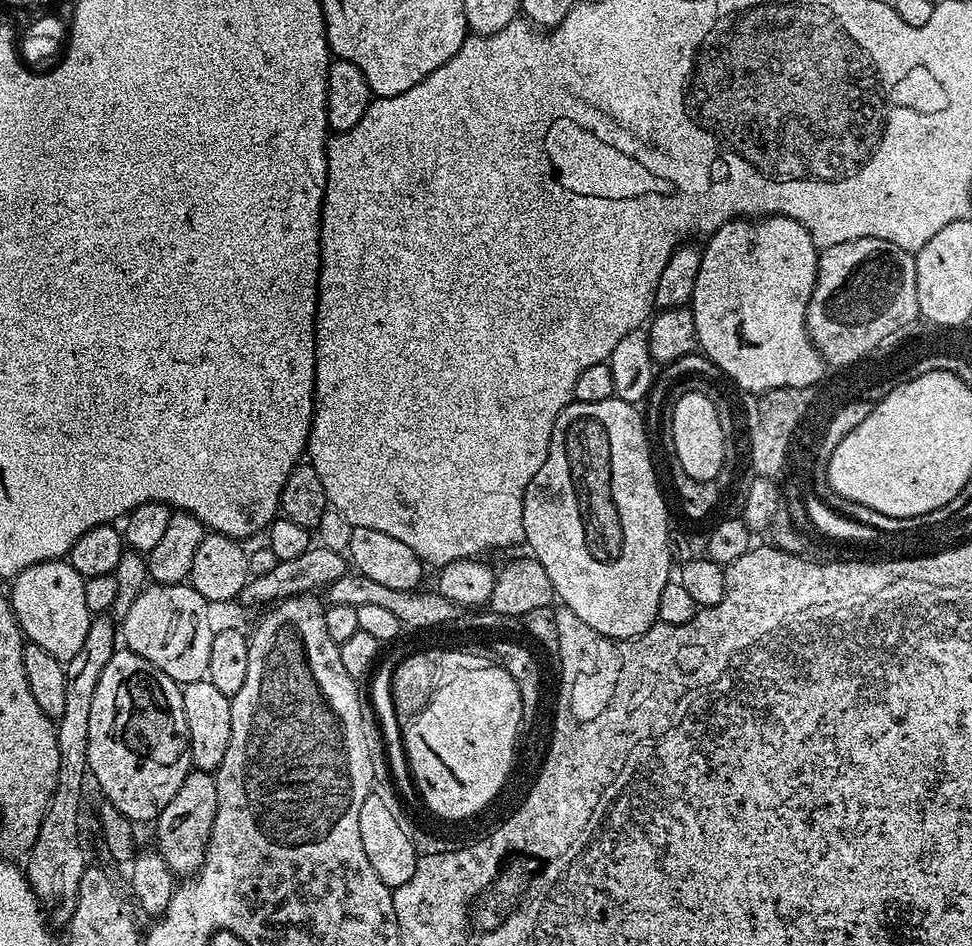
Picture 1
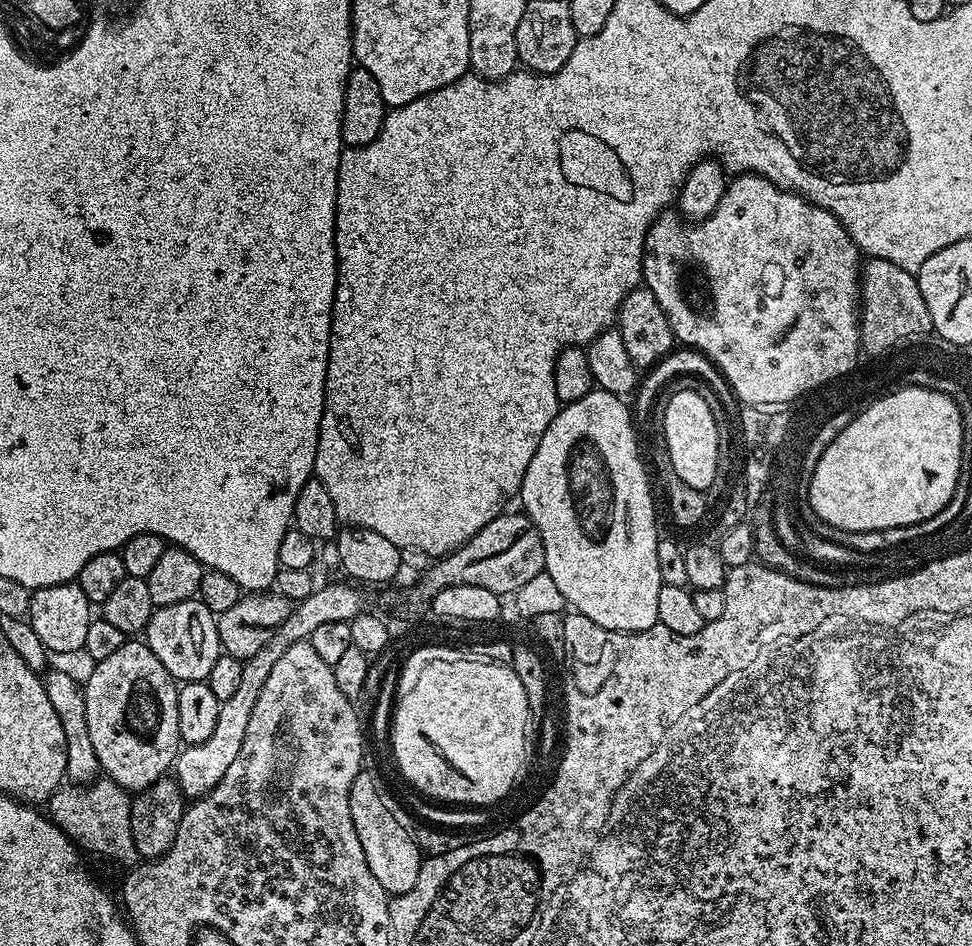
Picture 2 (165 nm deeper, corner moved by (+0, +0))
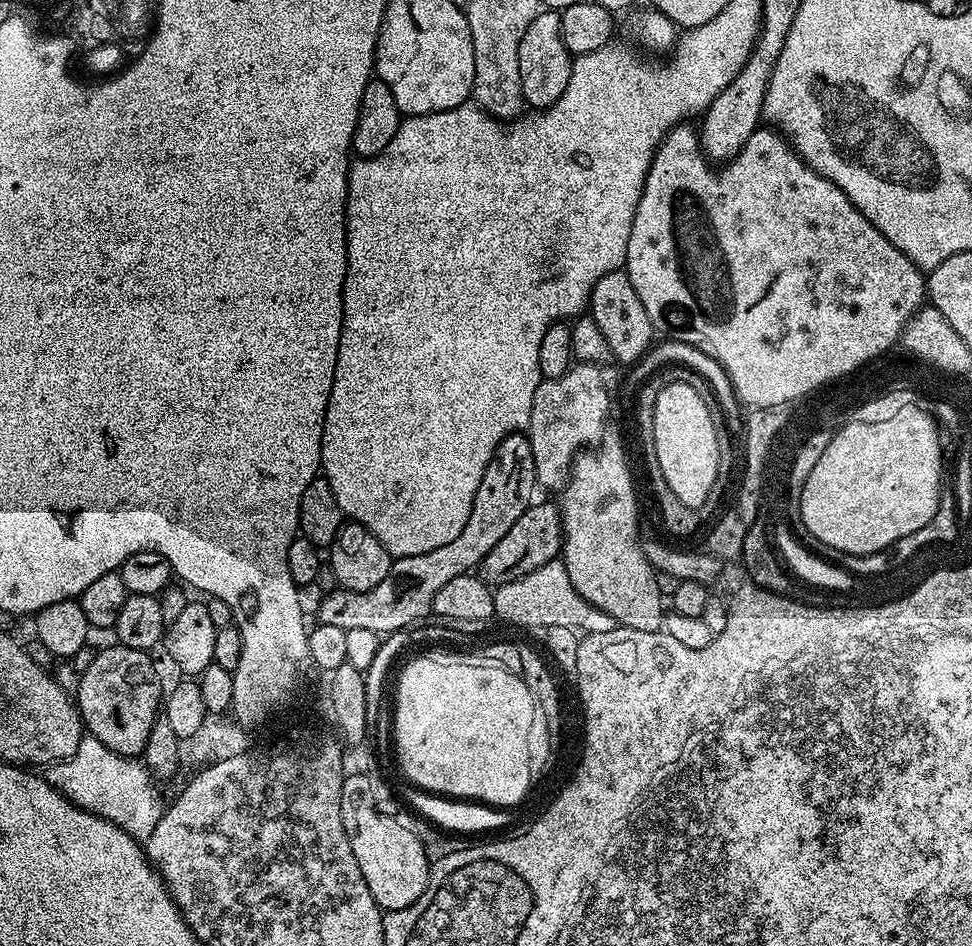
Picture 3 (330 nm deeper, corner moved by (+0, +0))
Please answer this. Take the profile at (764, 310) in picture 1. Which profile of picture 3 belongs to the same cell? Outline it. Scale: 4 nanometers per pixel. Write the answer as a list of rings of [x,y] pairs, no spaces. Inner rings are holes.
[[[685,122],[683,124],[677,124],[676,127],[668,131],[667,136],[665,136],[663,142],[660,143],[659,148],[657,148],[656,157],[652,159],[652,165],[646,174],[642,198],[638,202],[636,213],[634,214],[634,226],[630,230],[630,242],[626,246],[624,268],[630,278],[630,282],[634,282],[634,291],[637,292],[638,298],[642,298],[642,306],[646,306],[646,314],[650,314],[650,322],[652,323],[653,329],[660,331],[661,328],[670,339],[676,340],[675,343],[677,345],[689,344],[696,348],[702,346],[702,344],[722,344],[722,358],[724,358],[722,362],[728,364],[728,366],[722,366],[722,370],[726,370],[726,374],[730,378],[732,386],[738,386],[739,390],[739,388],[744,388],[744,380],[750,380],[750,378],[746,378],[746,376],[762,376],[760,380],[768,380],[768,384],[774,384],[774,388],[778,390],[778,394],[766,394],[768,398],[760,398],[760,400],[754,398],[757,403],[787,400],[789,397],[807,392],[808,388],[814,388],[816,384],[820,384],[822,380],[825,380],[825,377],[836,376],[836,373],[844,372],[845,369],[863,369],[864,363],[867,362],[868,364],[882,355],[883,353],[880,351],[880,348],[884,348],[884,345],[888,344],[890,340],[898,338],[897,328],[900,328],[900,324],[903,323],[903,318],[915,316],[919,308],[925,303],[925,273],[917,268],[914,262],[910,262],[910,258],[906,258],[906,254],[902,254],[902,250],[898,250],[898,246],[894,246],[894,242],[890,242],[890,238],[886,238],[886,234],[882,234],[882,230],[878,230],[878,226],[874,226],[874,222],[867,220],[867,218],[857,210],[854,206],[854,202],[850,202],[850,198],[846,198],[846,194],[837,184],[830,183],[826,177],[820,176],[811,166],[805,164],[804,161],[801,160],[800,154],[796,151],[795,147],[793,147],[791,143],[786,142],[785,137],[781,135],[779,131],[773,130],[771,127],[761,126],[757,128],[755,134],[749,138],[742,151],[721,167],[724,168],[721,172],[715,172],[711,167],[715,168],[706,159],[704,153],[700,151],[700,138],[697,129],[693,127],[691,123]]]

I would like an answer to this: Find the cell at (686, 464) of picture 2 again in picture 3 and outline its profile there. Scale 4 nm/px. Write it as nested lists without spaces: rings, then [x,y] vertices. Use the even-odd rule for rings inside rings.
[[[668,384],[661,387],[654,405],[654,448],[662,478],[670,490],[695,510],[706,502],[710,488],[718,475],[719,434],[710,418],[710,412],[690,385]]]

